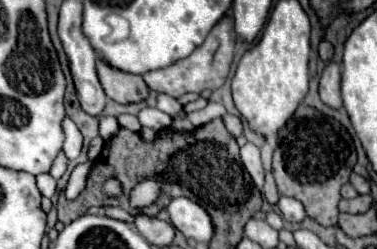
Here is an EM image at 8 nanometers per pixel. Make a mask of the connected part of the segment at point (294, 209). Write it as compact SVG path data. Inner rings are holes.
M279 195L277 207L281 209L283 219L285 219L285 221L289 221L289 223L299 223L299 221L303 221L303 217L307 215L307 213L305 213L305 209L303 209L303 205L301 205L297 199L293 199L293 197Z

